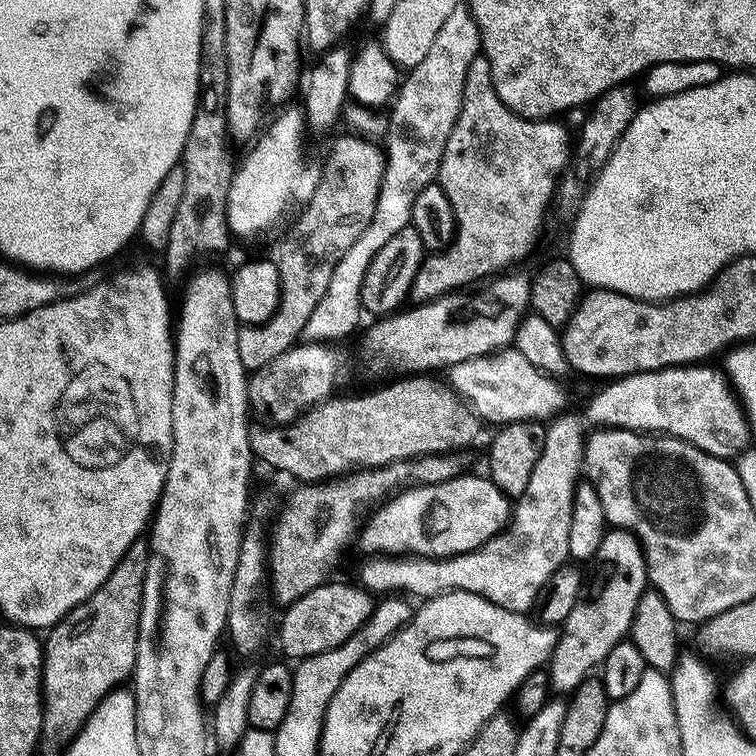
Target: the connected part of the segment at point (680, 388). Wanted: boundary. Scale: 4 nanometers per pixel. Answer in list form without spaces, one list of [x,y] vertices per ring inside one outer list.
[[[685,366],[663,368],[657,372],[643,372],[633,376],[622,376],[607,383],[588,404],[588,420],[600,430],[620,428],[623,432],[646,432],[662,436],[673,436],[693,444],[698,450],[729,462],[749,451],[754,428],[749,424],[745,407],[723,371],[708,366]]]

